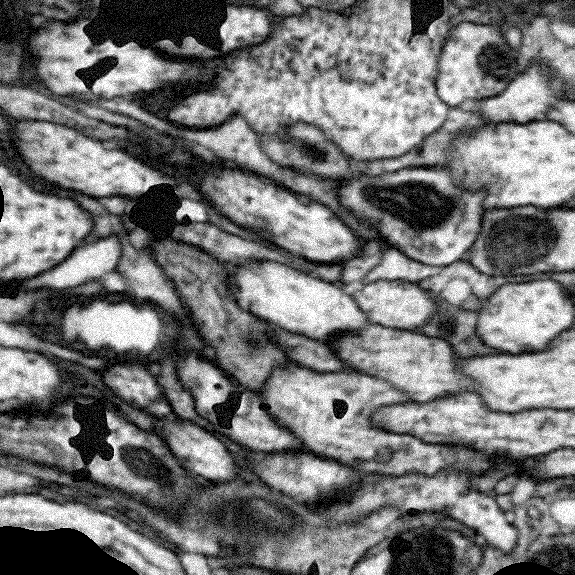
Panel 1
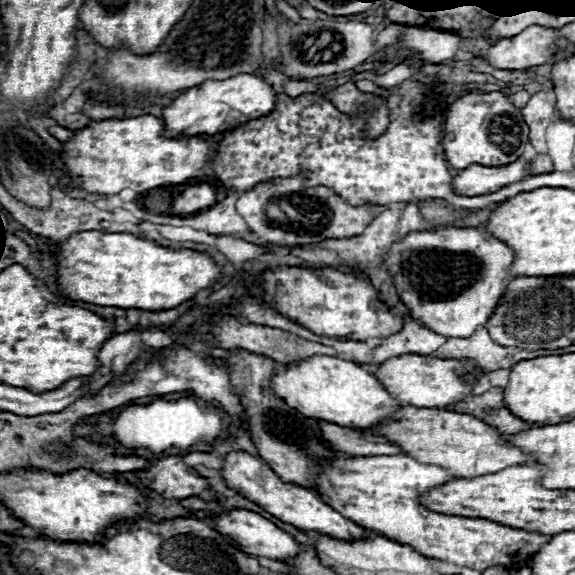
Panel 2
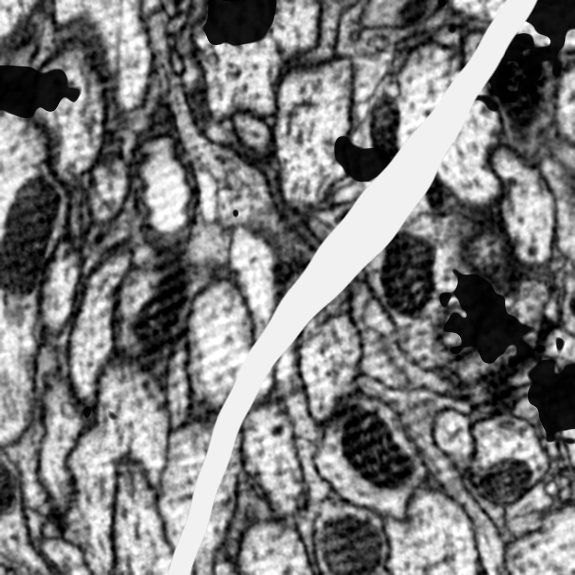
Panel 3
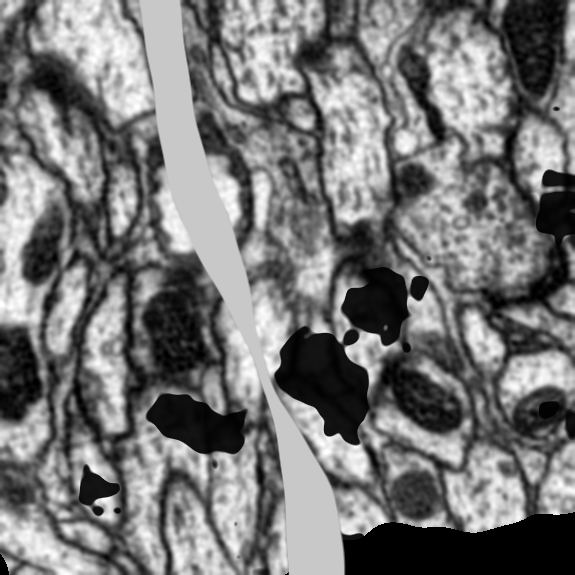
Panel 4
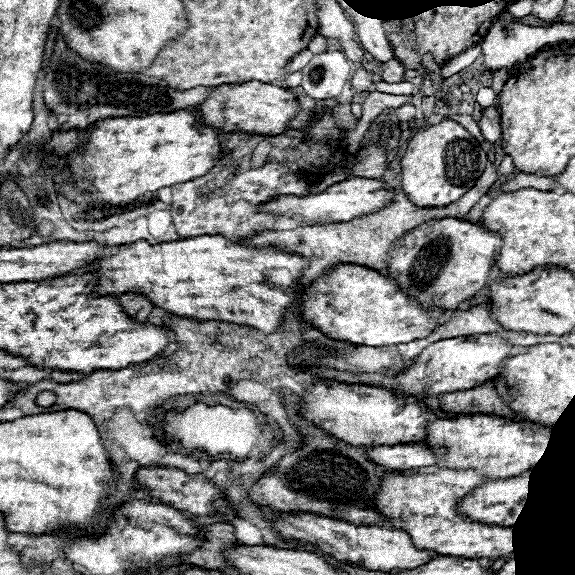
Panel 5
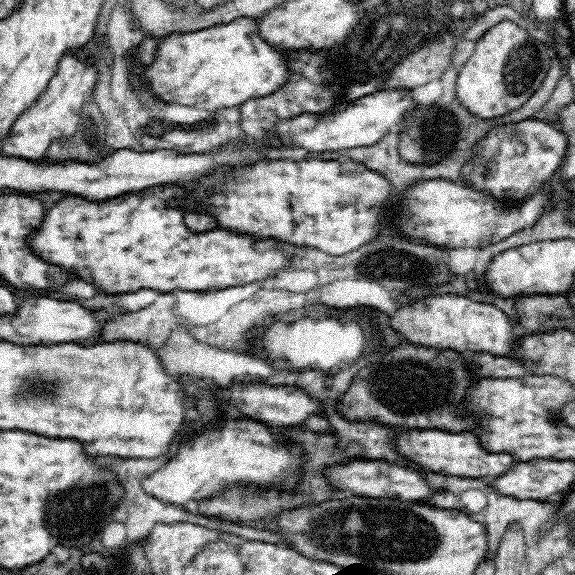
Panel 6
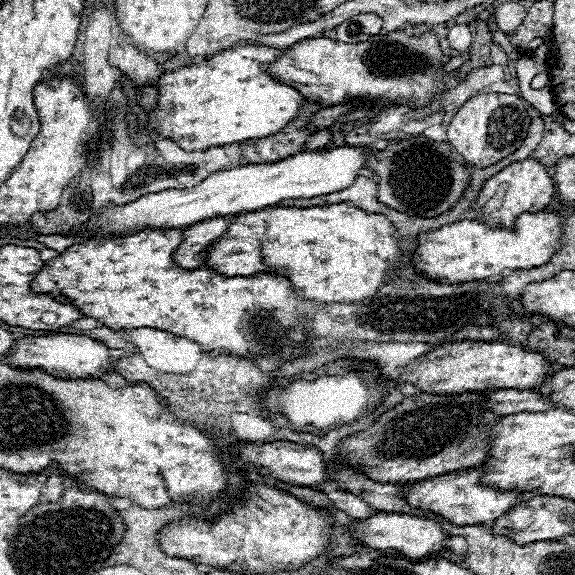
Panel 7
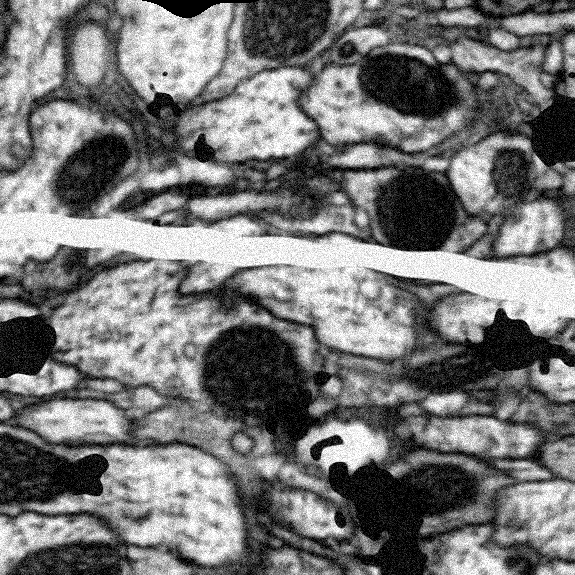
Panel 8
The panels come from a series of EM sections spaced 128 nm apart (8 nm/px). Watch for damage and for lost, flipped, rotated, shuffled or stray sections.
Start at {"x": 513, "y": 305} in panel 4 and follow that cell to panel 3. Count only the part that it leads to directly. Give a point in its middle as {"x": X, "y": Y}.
{"x": 526, "y": 408}

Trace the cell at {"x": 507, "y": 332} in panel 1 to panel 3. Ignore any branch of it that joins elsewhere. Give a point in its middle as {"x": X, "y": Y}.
{"x": 274, "y": 573}

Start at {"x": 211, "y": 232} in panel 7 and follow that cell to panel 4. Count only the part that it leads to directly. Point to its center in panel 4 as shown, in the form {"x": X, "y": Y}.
{"x": 299, "y": 112}

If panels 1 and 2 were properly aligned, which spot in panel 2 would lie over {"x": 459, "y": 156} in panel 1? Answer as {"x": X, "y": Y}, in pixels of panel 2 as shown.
{"x": 463, "y": 222}

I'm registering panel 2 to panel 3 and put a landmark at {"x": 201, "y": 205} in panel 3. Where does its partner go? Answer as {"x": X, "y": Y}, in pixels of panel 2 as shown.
{"x": 220, "y": 387}

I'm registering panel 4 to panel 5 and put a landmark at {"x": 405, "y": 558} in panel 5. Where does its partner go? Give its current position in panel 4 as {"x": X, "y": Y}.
{"x": 108, "y": 459}

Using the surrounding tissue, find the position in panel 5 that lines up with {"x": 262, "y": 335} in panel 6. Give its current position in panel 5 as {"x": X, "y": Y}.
{"x": 201, "y": 422}

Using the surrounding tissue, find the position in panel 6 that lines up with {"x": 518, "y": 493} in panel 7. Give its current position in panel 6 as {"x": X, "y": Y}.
{"x": 539, "y": 453}

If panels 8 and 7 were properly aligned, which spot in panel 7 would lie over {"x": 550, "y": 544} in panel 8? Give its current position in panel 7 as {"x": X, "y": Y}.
{"x": 559, "y": 478}

